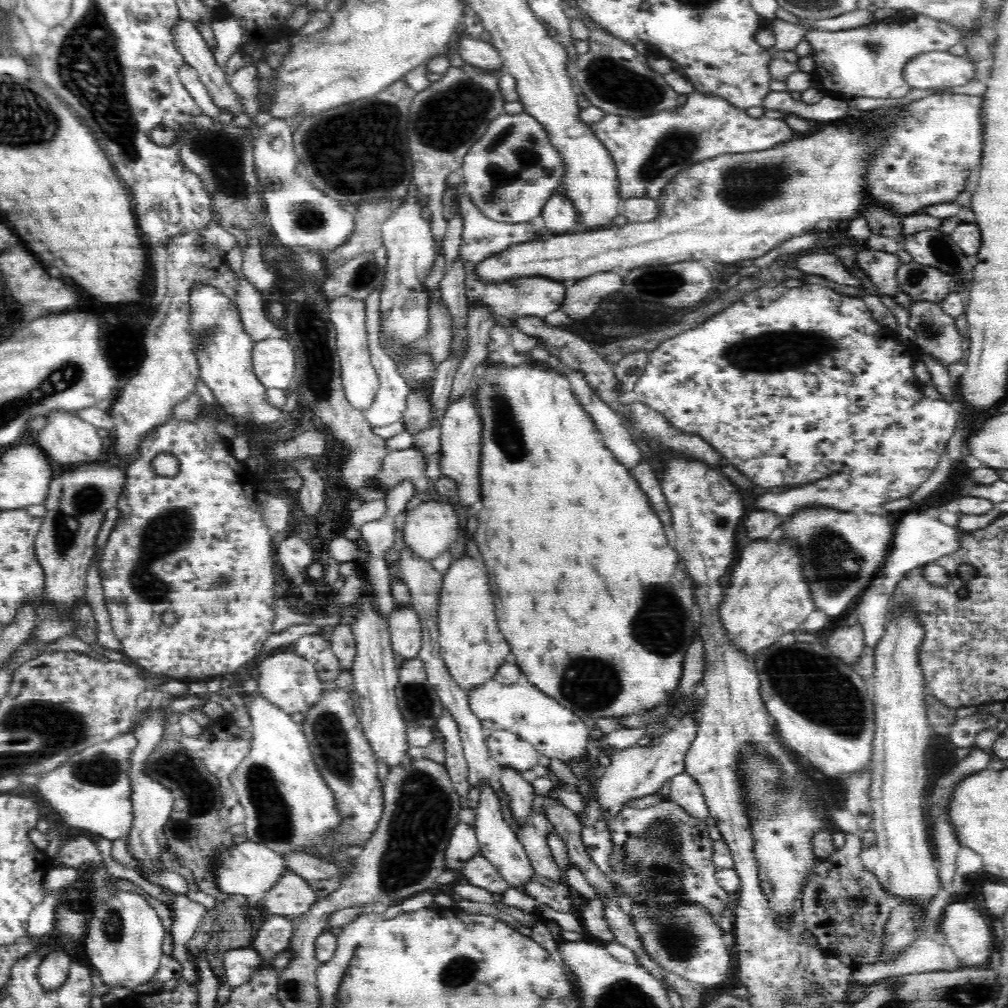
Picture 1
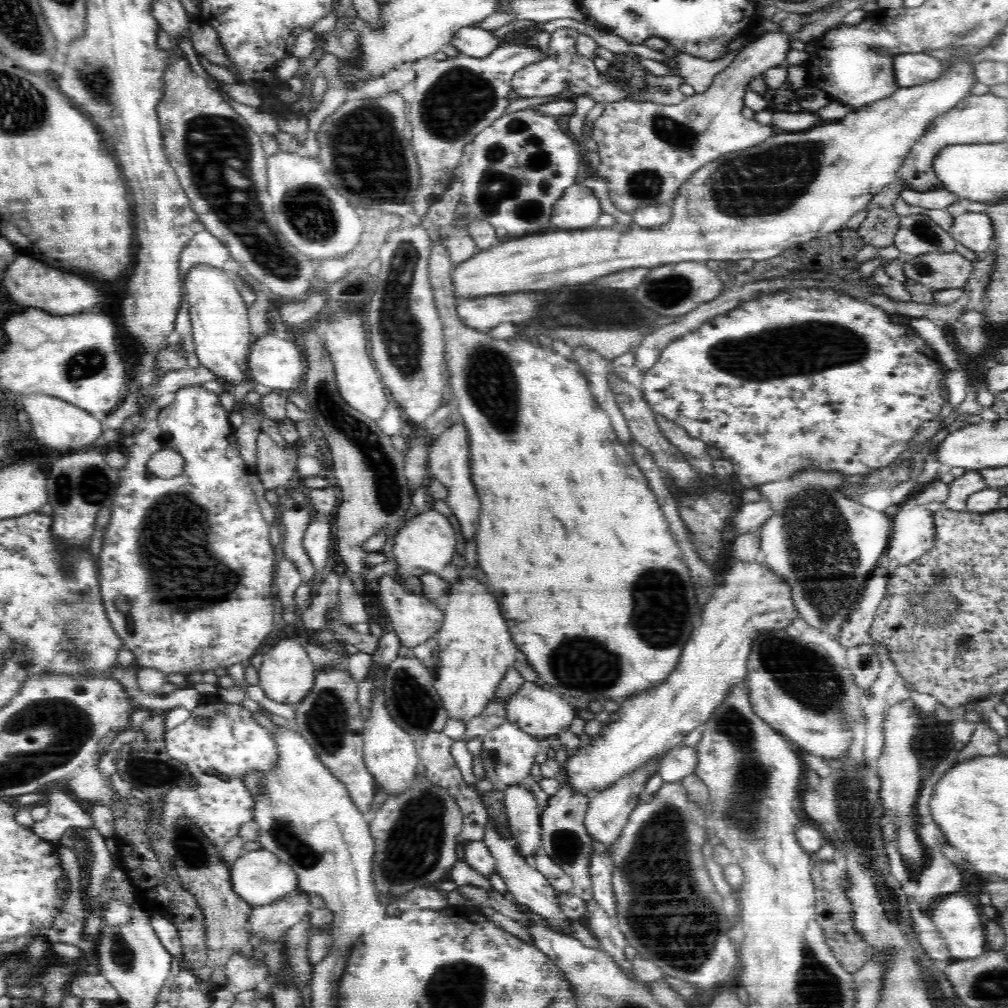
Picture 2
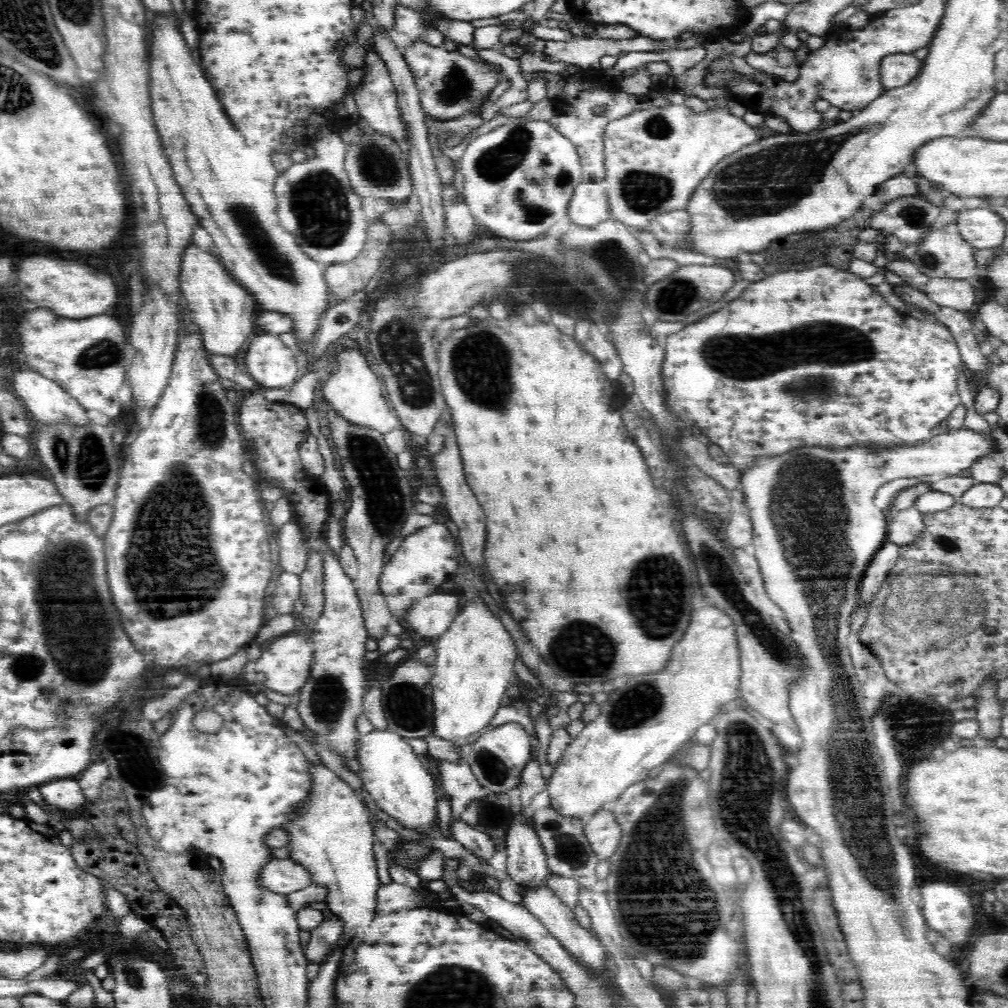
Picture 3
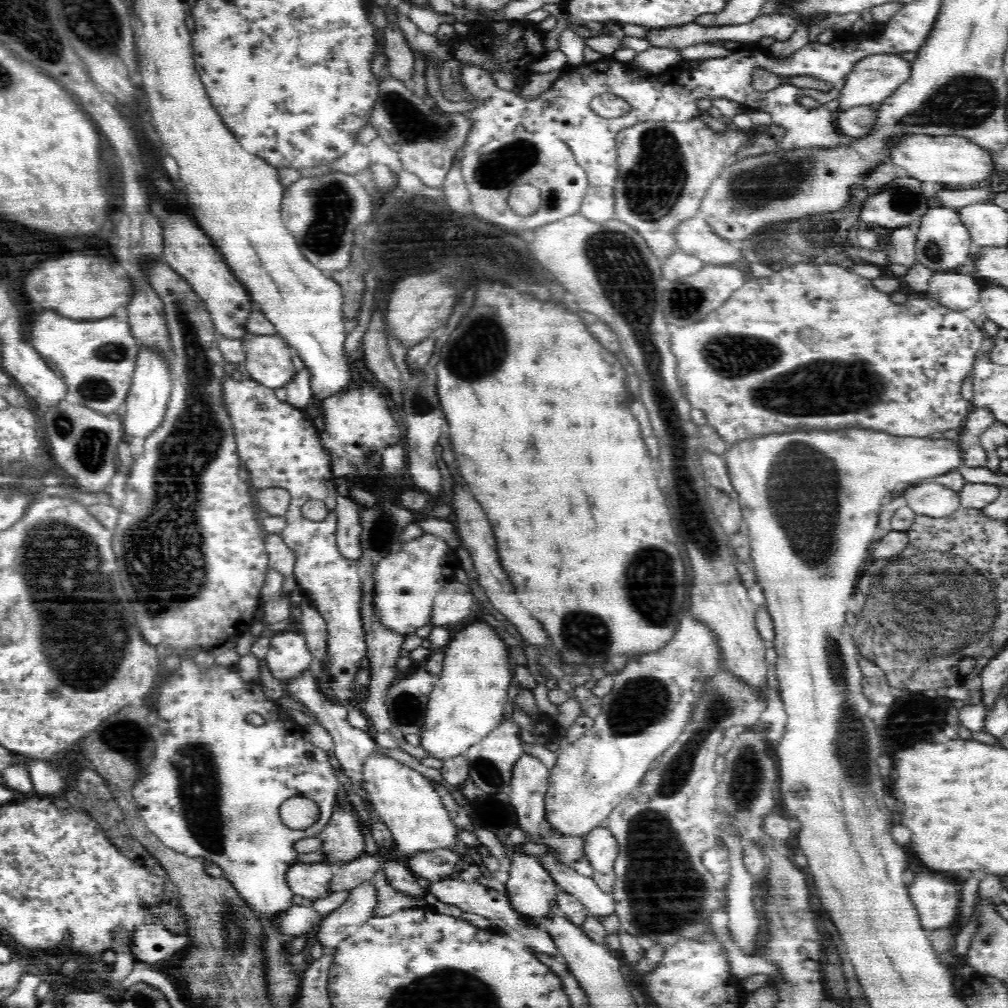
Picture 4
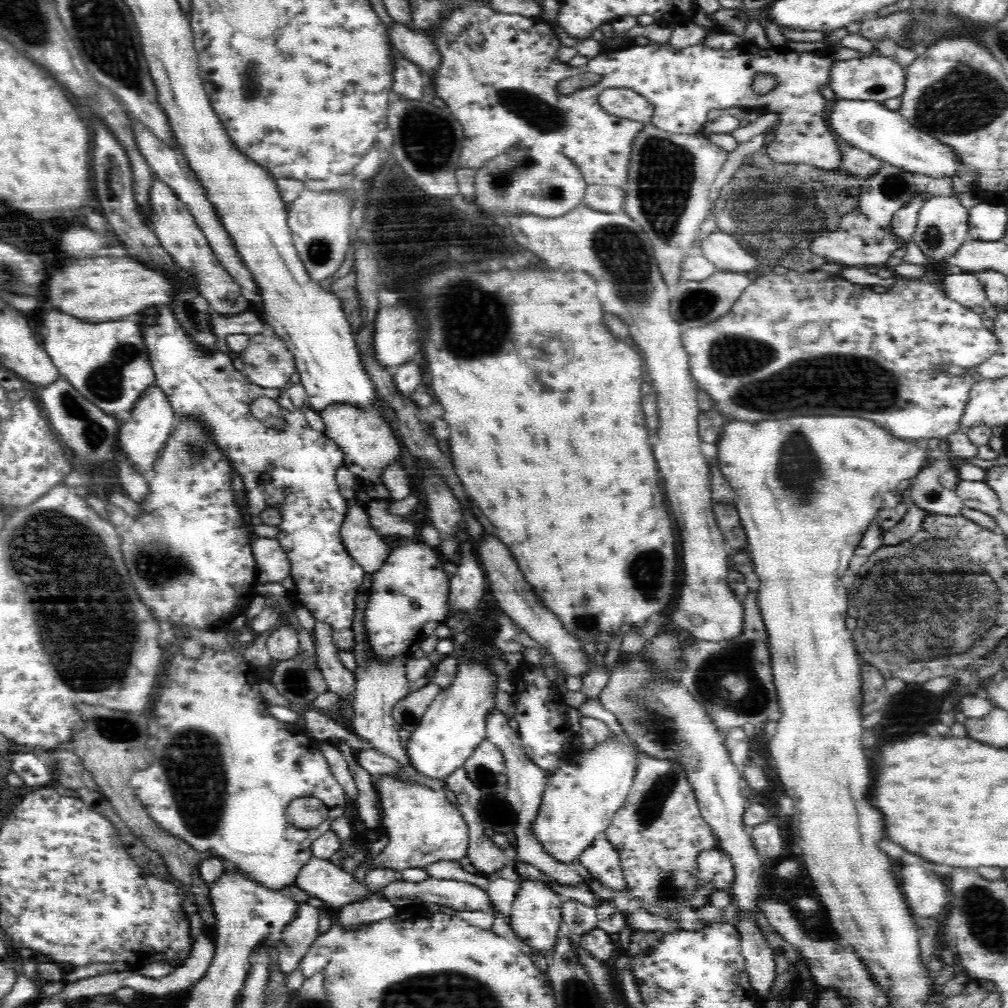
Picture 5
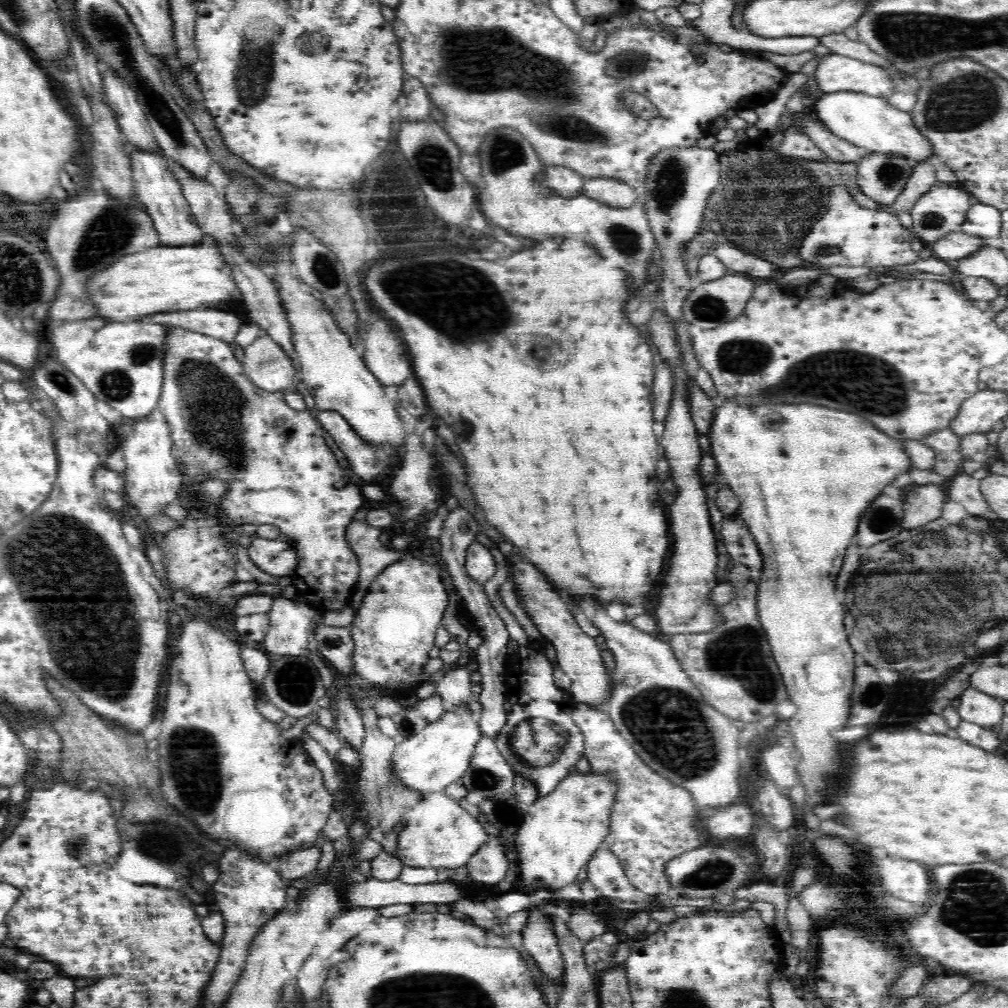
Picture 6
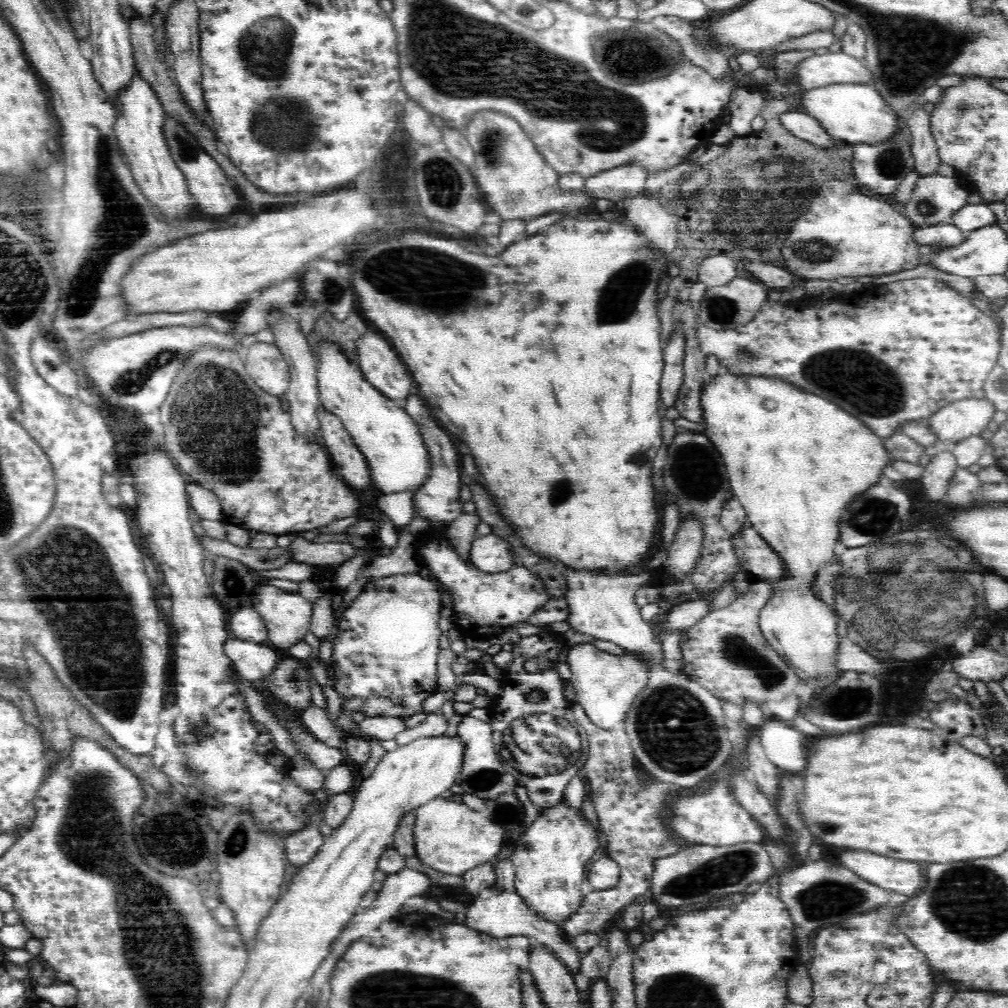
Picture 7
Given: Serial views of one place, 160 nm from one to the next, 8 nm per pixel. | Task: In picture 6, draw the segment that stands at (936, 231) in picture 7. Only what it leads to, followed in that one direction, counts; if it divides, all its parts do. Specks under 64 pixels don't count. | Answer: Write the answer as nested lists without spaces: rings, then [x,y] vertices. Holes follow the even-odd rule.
[[[960,230],[942,237],[936,244],[928,246],[936,258],[946,260],[960,260],[970,256],[973,252],[979,251],[984,245],[997,245],[996,241],[986,240]]]

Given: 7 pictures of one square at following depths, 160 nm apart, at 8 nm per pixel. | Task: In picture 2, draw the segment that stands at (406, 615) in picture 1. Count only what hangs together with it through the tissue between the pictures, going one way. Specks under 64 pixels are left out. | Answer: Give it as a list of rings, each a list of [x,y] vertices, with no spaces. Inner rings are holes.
[[[390,572],[380,576],[377,584],[376,594],[380,596],[382,606],[402,645],[414,648],[436,636],[443,620],[443,610],[440,610],[436,601],[424,597],[424,594],[411,593],[394,581],[394,577]]]

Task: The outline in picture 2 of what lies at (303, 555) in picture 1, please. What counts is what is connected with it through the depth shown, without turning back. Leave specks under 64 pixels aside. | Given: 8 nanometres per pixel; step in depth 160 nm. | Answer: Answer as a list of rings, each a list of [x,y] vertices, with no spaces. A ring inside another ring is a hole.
[[[286,559],[277,563],[277,571],[274,579],[275,588],[277,589],[278,604],[281,610],[294,611],[296,602],[294,594],[298,590],[298,586],[303,584],[300,572],[292,561]]]

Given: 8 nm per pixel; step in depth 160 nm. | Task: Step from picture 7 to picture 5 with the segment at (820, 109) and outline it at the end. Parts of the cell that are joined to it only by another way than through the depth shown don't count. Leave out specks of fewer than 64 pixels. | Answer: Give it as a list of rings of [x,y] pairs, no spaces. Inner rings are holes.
[[[838,99],[829,116],[830,126],[843,142],[873,154],[890,165],[911,173],[920,173],[928,178],[954,176],[960,168],[960,155],[952,146],[946,146],[933,135],[926,134],[910,125],[898,111],[871,100],[847,101]]]

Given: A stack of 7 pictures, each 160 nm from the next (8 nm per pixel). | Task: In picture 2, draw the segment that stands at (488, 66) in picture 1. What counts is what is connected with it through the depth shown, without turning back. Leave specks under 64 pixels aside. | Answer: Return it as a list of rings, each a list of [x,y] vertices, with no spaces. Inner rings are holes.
[[[474,24],[456,33],[450,43],[468,56],[484,58],[501,44],[501,40],[494,37],[491,31]]]

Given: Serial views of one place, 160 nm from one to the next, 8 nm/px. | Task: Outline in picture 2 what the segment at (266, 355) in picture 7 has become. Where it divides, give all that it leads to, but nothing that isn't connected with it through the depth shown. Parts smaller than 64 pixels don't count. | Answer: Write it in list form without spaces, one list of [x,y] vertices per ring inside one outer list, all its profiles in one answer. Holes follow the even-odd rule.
[[[272,330],[253,342],[247,365],[257,384],[277,391],[299,389],[304,376],[299,348]]]

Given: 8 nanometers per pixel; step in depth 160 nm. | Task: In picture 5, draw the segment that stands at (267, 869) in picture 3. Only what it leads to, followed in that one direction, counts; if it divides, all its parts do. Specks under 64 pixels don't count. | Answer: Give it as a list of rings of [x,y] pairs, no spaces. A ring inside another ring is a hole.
[[[314,856],[302,867],[295,882],[296,887],[324,900],[327,906],[332,904],[332,908],[355,904],[371,895],[364,881],[356,880],[342,867],[336,868],[329,859]]]

